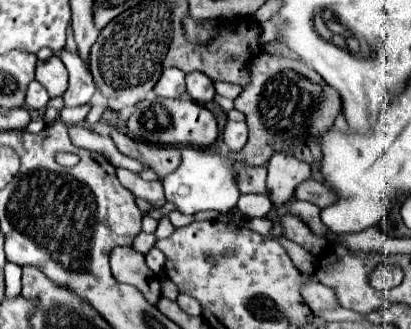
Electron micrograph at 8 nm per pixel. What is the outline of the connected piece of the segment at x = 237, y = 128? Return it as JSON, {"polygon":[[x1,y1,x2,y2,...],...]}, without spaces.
{"polygon":[[227,122,223,130,223,142,229,150,239,152,247,142,247,124,245,122]]}

